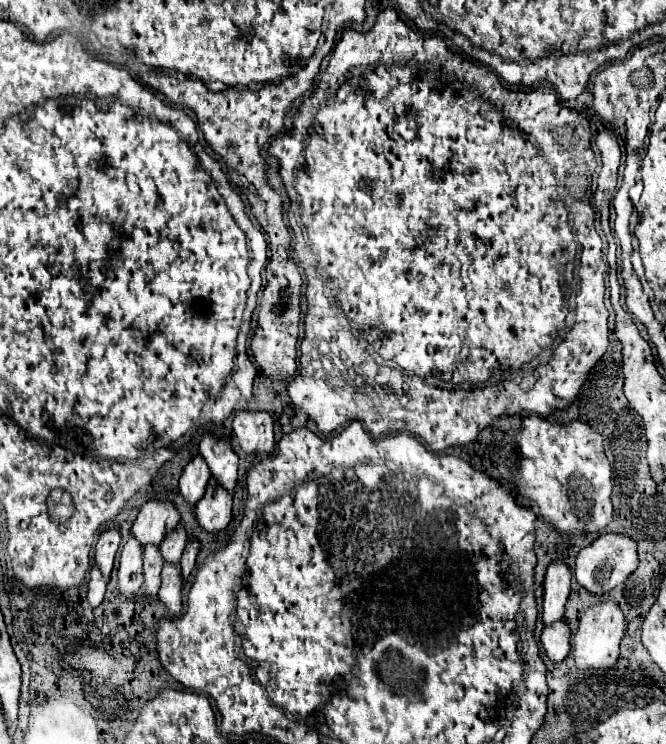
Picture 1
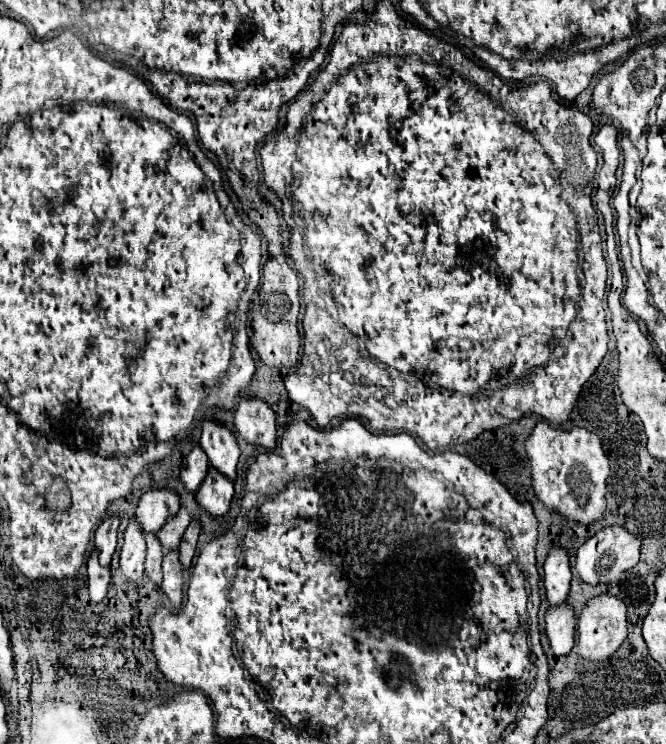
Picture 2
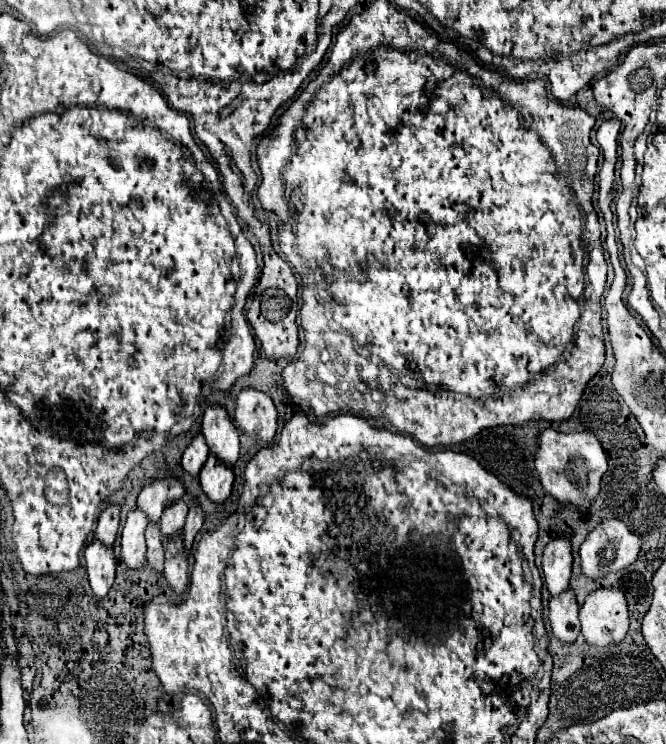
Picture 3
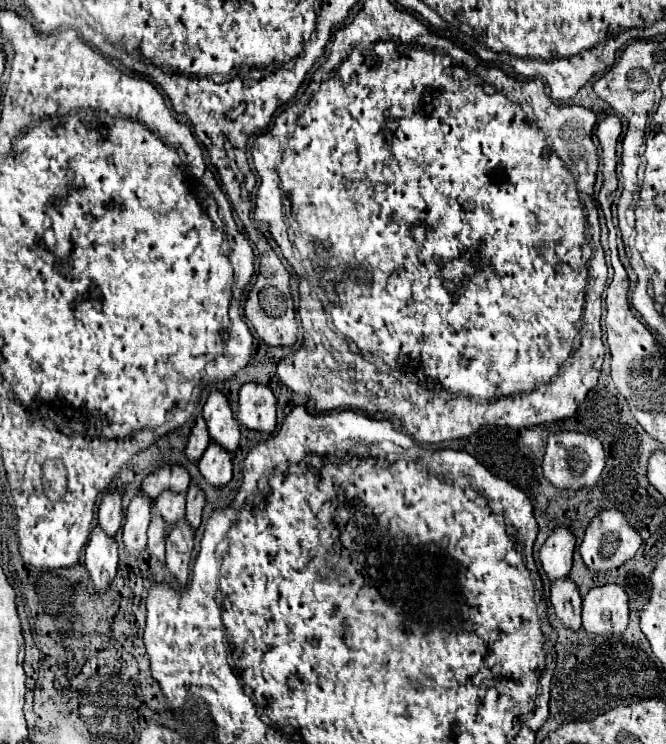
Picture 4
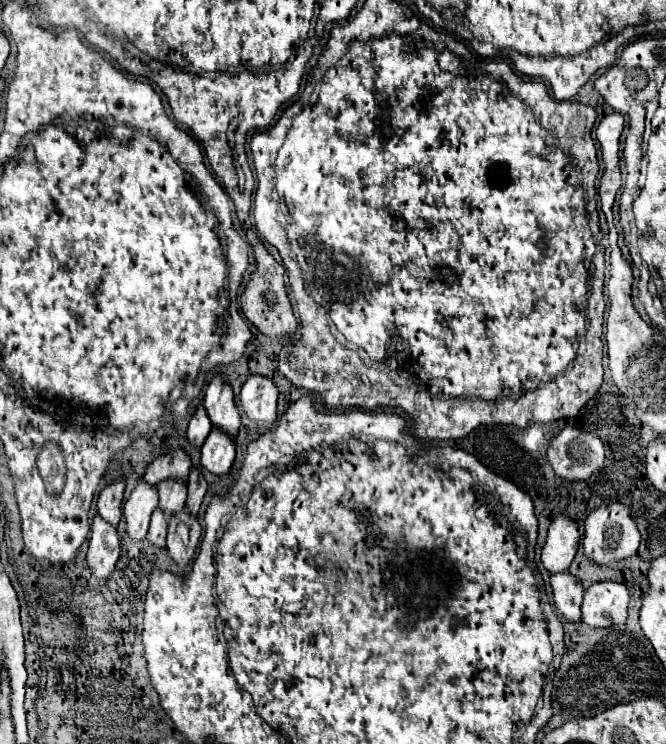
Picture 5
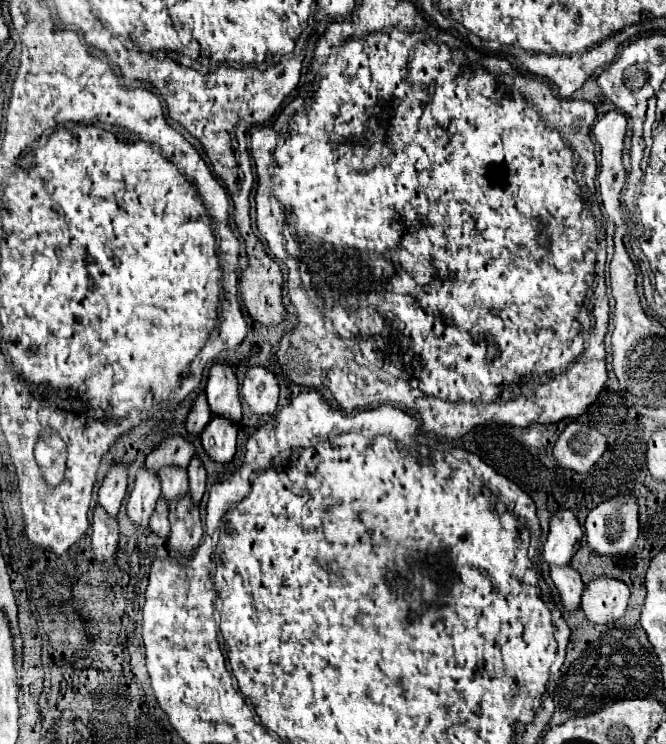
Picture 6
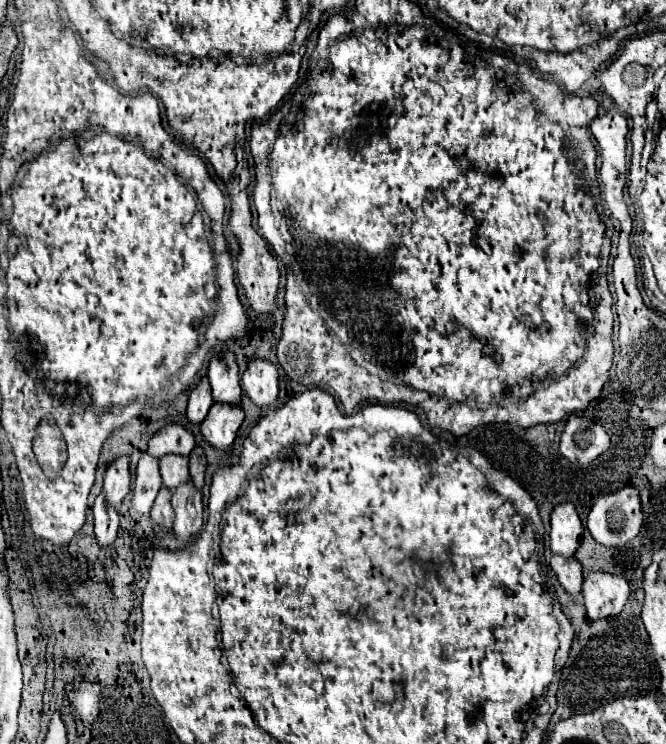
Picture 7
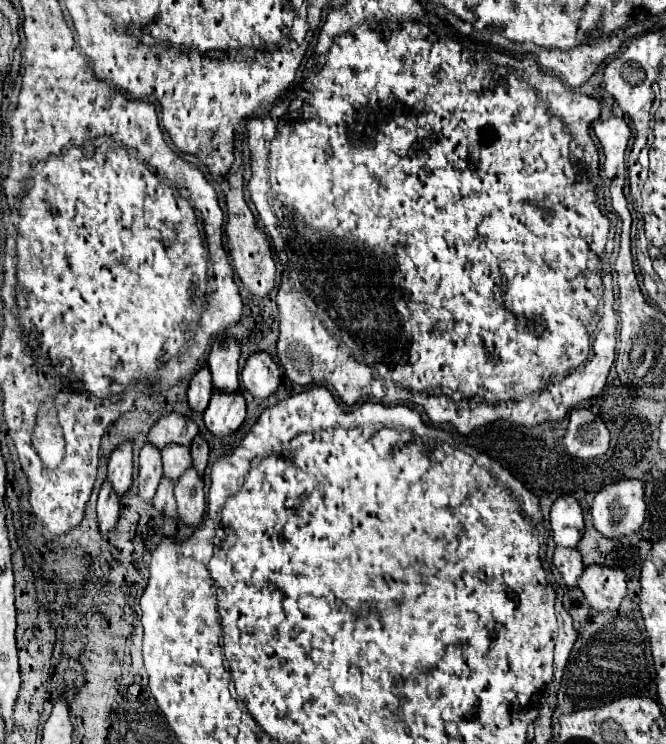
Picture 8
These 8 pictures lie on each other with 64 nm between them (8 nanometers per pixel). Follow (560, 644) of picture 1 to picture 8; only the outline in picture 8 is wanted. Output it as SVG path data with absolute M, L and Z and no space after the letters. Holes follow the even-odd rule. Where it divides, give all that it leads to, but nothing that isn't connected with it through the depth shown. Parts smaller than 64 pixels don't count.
M556 548L554 556L552 556L552 562L558 568L558 572L562 574L562 580L566 582L566 586L576 588L578 578L584 572L580 552L578 550L568 550L568 548Z

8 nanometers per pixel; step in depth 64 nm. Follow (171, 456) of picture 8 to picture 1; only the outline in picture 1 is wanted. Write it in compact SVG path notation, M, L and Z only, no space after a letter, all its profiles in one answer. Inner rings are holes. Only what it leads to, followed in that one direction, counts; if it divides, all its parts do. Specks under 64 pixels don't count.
M178 526L174 532L168 532L164 542L160 544L160 554L162 554L164 562L178 568L186 544L188 544L188 534L184 532L182 526Z

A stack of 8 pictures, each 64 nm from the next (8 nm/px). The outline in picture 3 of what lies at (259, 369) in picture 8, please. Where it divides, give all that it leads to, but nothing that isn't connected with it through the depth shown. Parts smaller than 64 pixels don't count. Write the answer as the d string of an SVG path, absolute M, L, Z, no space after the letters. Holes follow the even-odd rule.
M242 390L236 398L236 426L248 436L256 436L264 444L272 444L276 436L278 412L268 394L258 390Z

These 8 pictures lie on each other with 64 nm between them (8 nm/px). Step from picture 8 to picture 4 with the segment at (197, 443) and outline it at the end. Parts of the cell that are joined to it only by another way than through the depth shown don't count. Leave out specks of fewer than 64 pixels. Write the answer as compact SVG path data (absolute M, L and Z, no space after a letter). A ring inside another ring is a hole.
M190 484L188 492L186 492L186 520L192 526L192 530L198 530L200 522L202 522L202 508L204 508L204 492L196 486Z

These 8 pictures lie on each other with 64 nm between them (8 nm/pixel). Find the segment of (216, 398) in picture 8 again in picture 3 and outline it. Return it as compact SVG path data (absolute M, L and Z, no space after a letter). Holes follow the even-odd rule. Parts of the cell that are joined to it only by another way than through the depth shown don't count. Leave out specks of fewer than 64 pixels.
M208 456L200 472L200 486L206 498L212 504L224 504L226 498L232 494L232 482L234 482L232 470L220 464L214 456Z

